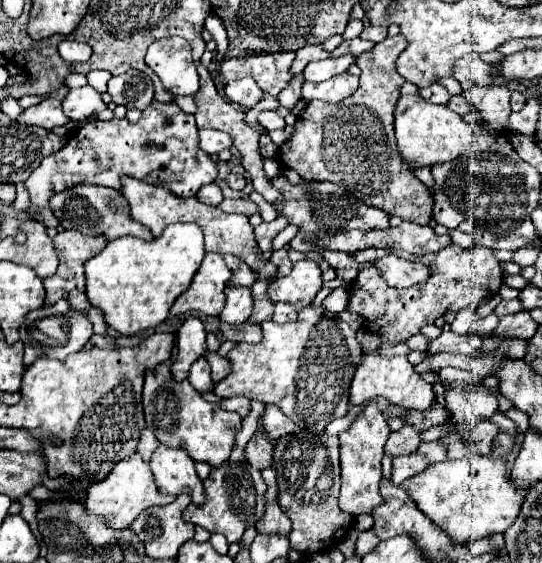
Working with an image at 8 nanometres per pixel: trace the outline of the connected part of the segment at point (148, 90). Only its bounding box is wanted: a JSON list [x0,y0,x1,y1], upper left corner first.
[108,71,154,109]

